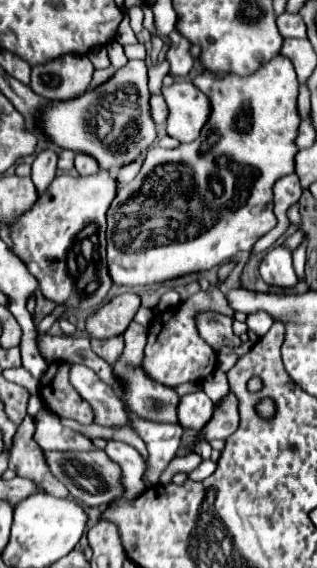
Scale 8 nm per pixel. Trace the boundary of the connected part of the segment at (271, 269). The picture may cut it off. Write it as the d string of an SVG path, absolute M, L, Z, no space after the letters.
M284 245L270 249L260 263L260 276L270 285L280 287L296 285L298 277L292 269L292 251Z

